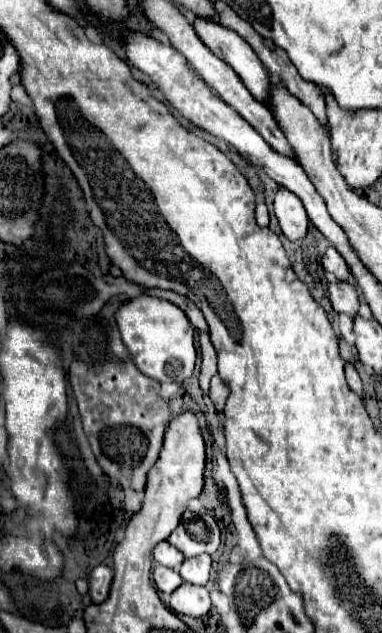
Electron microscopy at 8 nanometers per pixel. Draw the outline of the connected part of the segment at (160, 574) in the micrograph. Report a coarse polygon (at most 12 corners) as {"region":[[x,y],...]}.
{"region":[[157,565],[153,579],[159,591],[173,593],[181,575],[169,567]]}

